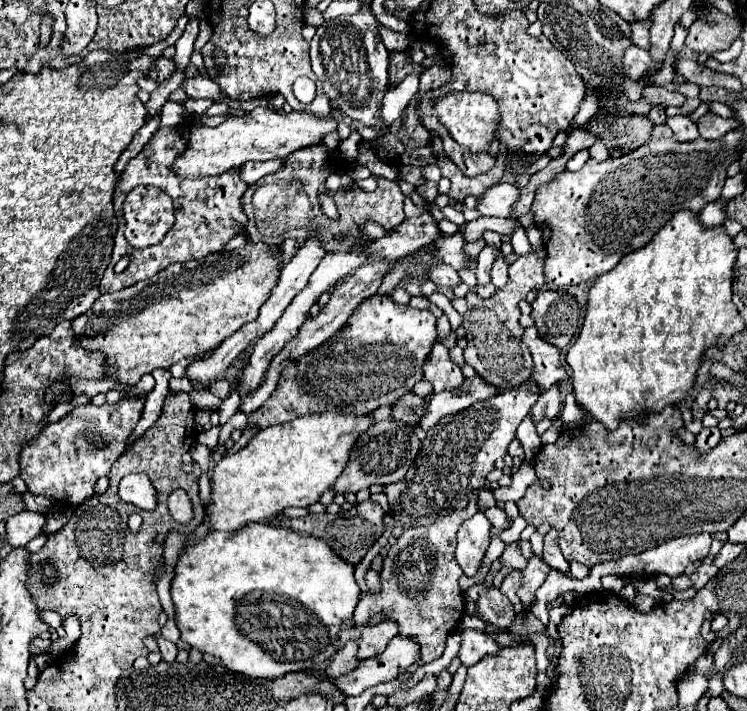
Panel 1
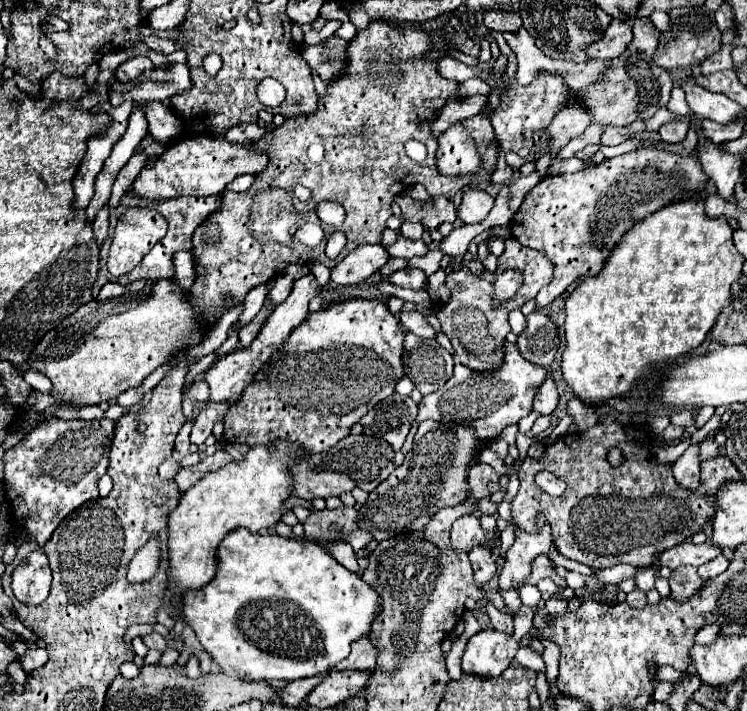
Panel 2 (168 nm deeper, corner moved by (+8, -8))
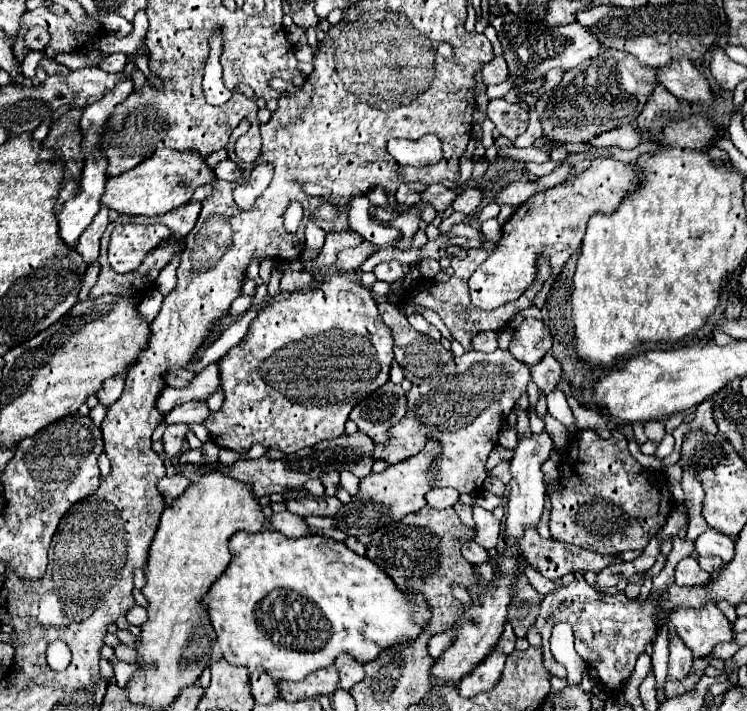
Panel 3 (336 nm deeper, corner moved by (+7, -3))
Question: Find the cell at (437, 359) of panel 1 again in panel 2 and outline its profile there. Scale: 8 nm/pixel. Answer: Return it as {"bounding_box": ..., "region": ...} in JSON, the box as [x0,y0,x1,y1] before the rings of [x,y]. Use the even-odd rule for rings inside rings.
{"bounding_box":[403,333,453,395],"region":[[[411,333],[405,337],[403,365],[405,375],[423,395],[441,389],[453,375],[451,353],[439,347],[435,339],[421,339]]]}

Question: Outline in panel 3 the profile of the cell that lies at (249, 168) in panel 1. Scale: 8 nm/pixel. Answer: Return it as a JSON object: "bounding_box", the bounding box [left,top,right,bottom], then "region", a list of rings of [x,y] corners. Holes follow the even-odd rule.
{"bounding_box":[214,158,244,182],"region":[[[230,158],[218,162],[214,168],[214,174],[218,180],[230,180],[230,182],[240,182],[244,178],[244,172]]]}

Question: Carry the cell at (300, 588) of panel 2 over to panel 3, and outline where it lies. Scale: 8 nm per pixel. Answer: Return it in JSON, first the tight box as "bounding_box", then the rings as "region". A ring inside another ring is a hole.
{"bounding_box":[204,530,430,680],"region":[[[260,530],[256,534],[248,534],[248,532],[234,534],[234,540],[230,540],[230,552],[232,552],[232,560],[230,560],[228,568],[224,570],[224,574],[212,584],[208,596],[204,598],[204,604],[208,608],[208,616],[212,620],[212,626],[218,634],[218,644],[222,648],[222,654],[234,666],[246,666],[248,670],[260,670],[260,672],[266,672],[266,674],[278,678],[278,680],[302,680],[308,674],[334,664],[334,658],[338,654],[350,654],[352,658],[356,658],[362,664],[372,662],[378,654],[382,654],[384,650],[388,650],[396,644],[414,642],[418,638],[418,634],[424,630],[424,626],[430,622],[428,602],[422,594],[404,594],[388,578],[388,574],[384,574],[384,570],[380,570],[380,566],[370,562],[366,556],[358,556],[344,542],[338,542],[338,540],[332,540],[326,536],[288,538],[278,530]]]}

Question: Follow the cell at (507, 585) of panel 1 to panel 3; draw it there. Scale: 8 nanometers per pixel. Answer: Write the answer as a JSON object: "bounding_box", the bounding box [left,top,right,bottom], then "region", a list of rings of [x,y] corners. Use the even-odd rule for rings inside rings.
{"bounding_box":[498,624,516,656],"region":[[[506,624],[504,626],[504,632],[500,636],[500,642],[498,642],[498,648],[508,656],[510,652],[514,652],[514,644],[516,644],[516,636],[514,636],[514,630]]]}

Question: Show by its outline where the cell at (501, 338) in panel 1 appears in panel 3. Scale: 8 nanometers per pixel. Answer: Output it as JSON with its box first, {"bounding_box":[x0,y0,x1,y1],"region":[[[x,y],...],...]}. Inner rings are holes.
{"bounding_box":[402,244,550,350],"region":[[[480,244],[480,248],[470,248],[470,250],[466,252],[466,258],[462,258],[462,260],[460,260],[460,258],[452,258],[454,274],[450,276],[450,280],[448,280],[446,284],[438,284],[438,282],[432,282],[432,280],[428,280],[428,282],[424,282],[424,284],[416,284],[416,286],[412,288],[412,292],[408,294],[408,298],[402,302],[402,314],[408,316],[408,314],[412,314],[412,312],[418,312],[418,308],[432,308],[432,310],[436,310],[436,314],[442,318],[442,322],[444,322],[444,324],[448,326],[448,330],[452,332],[454,340],[458,340],[458,342],[464,346],[464,350],[472,350],[470,340],[472,340],[476,334],[486,332],[486,330],[504,328],[514,314],[518,314],[520,310],[532,306],[532,298],[534,298],[536,292],[540,290],[542,282],[548,280],[548,276],[550,276],[550,266],[548,266],[548,260],[546,260],[546,258],[540,258],[540,262],[538,262],[538,282],[536,282],[536,286],[532,286],[532,290],[524,292],[516,302],[506,302],[504,306],[500,306],[500,308],[496,308],[496,310],[480,310],[480,308],[476,308],[476,306],[470,304],[468,280],[470,280],[470,276],[474,274],[474,270],[488,258],[490,250],[492,250],[492,244]]]}

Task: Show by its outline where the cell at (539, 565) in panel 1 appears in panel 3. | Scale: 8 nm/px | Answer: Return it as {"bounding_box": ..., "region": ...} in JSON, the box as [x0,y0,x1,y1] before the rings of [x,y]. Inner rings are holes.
{"bounding_box":[506,430,554,540],"region":[[[546,430],[540,434],[530,434],[530,436],[518,436],[518,446],[514,450],[514,458],[510,462],[510,496],[506,504],[506,536],[512,540],[518,540],[520,534],[524,534],[524,524],[538,524],[542,508],[544,508],[544,474],[542,474],[542,464],[550,458],[550,452],[554,448],[552,438],[548,436]]]}

